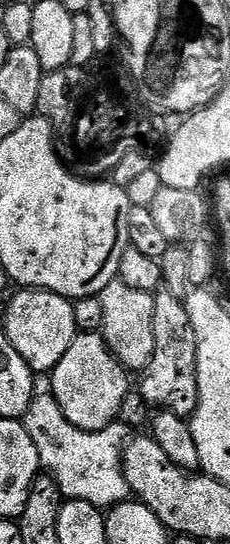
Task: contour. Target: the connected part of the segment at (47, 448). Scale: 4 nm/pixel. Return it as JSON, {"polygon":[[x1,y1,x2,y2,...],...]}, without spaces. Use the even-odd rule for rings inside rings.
{"polygon":[[38,374,33,380,33,397,31,407,21,419,22,425,27,427,27,433,35,442,39,450,42,468,53,478,60,490,62,498,70,501,82,501,91,503,91,507,102,511,108,511,113,506,130,500,129,484,123,475,123,455,125,446,131,440,131,431,123,422,115,420,103,431,83,431,66,419,62,409,53,395,53,382,48,374]]}

